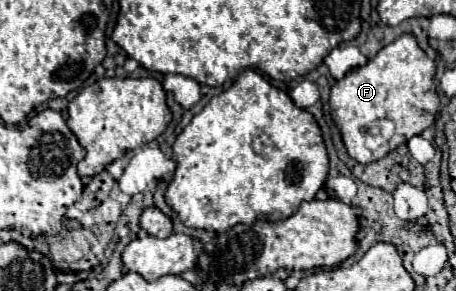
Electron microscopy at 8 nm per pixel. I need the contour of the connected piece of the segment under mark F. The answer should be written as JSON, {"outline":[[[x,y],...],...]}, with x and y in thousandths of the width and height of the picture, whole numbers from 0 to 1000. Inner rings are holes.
{"outline":[[[882,117],[860,151],[842,158],[798,227],[741,275],[724,309],[724,392],[750,454],[763,529],[789,564],[811,564],[829,543],[842,543],[877,495],[890,495],[904,467],[925,460],[939,433],[947,433],[965,357],[952,309],[952,254],[952,206],[934,192],[904,117]],[[925,378],[934,378],[934,392],[925,392]],[[846,405],[864,412],[864,467],[851,488],[816,509],[811,495],[803,495],[798,440],[825,454],[829,419]]]}

